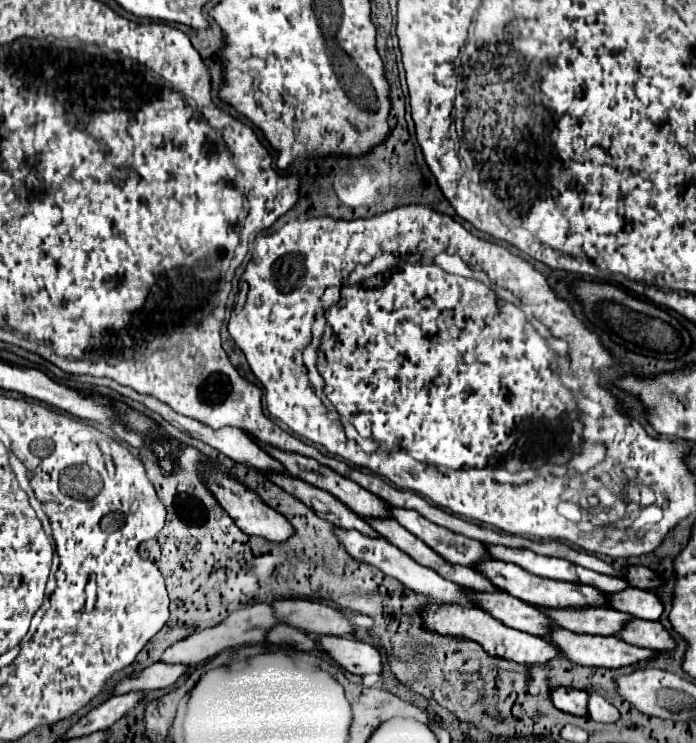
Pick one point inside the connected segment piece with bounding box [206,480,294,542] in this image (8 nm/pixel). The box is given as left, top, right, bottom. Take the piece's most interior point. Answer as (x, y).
(251, 514)

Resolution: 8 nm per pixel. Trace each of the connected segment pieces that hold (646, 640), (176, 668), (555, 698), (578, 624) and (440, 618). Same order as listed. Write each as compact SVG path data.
M636 618L632 628L626 628L626 632L622 632L622 640L658 652L668 652L676 648L676 638L660 622L650 622L640 618Z
M156 662L136 674L132 674L130 678L124 678L114 694L126 694L132 690L160 690L160 688L168 688L172 686L190 666L186 664L164 664L164 662Z
M560 686L560 688L552 688L550 690L550 700L552 704L568 714L576 714L576 716L586 716L586 702L588 702L588 694L570 686Z
M594 608L594 612L550 612L562 628L594 636L620 636L620 632L634 620L632 614L616 612L612 608Z
M430 604L430 608L426 608L426 612L422 612L422 618L426 620L426 628L430 628L430 630L436 630L436 632L448 634L448 636L470 638L470 640L478 642L490 656L512 660L518 664L546 664L548 660L562 656L562 652L552 642L526 634L526 632L520 632L520 630L514 630L514 628L502 624L500 620L494 620L494 616L490 616L488 612L484 612L480 608Z

